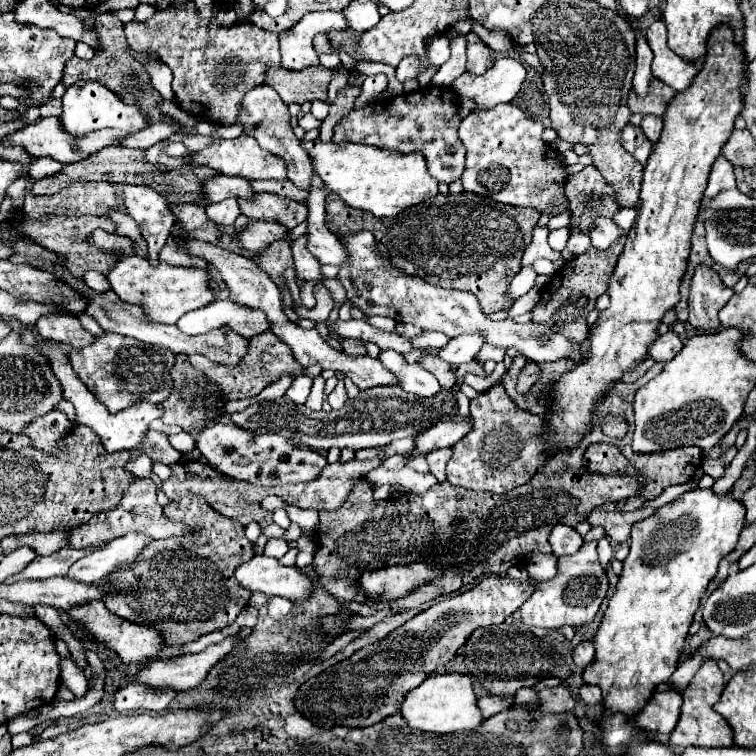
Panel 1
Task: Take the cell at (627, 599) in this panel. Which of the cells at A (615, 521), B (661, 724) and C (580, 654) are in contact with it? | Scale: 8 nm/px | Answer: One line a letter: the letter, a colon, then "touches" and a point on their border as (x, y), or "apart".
A: touches (639, 521)
B: touches (644, 704)
C: touches (594, 655)

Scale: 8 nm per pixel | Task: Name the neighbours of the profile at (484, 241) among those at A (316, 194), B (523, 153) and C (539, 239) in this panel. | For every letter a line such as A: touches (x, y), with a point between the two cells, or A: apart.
A: touches (326, 222)
B: touches (502, 202)
C: touches (526, 246)

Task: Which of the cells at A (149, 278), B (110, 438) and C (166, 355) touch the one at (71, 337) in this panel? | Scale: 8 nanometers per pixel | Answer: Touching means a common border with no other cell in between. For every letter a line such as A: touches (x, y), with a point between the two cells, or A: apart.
A: apart
B: touches (45, 337)
C: touches (85, 345)

